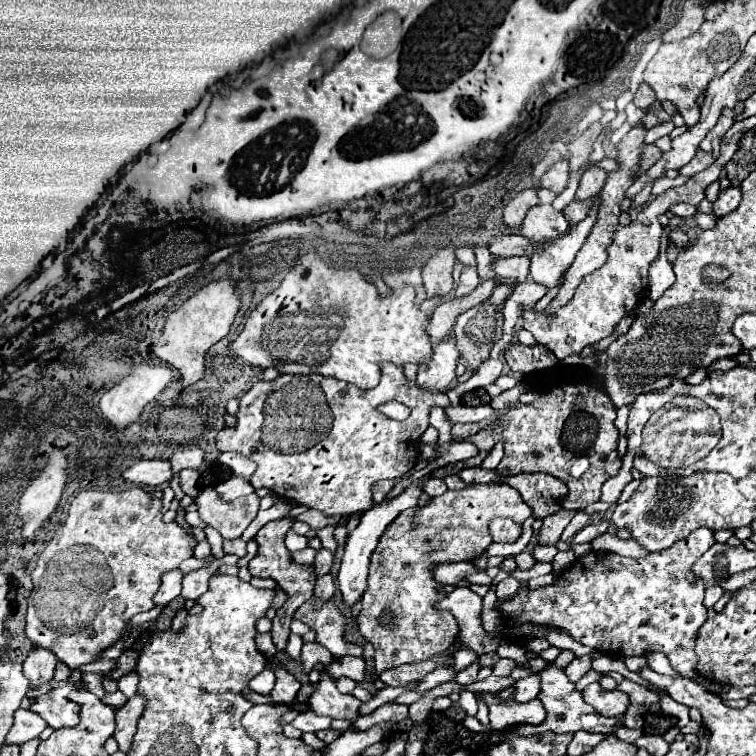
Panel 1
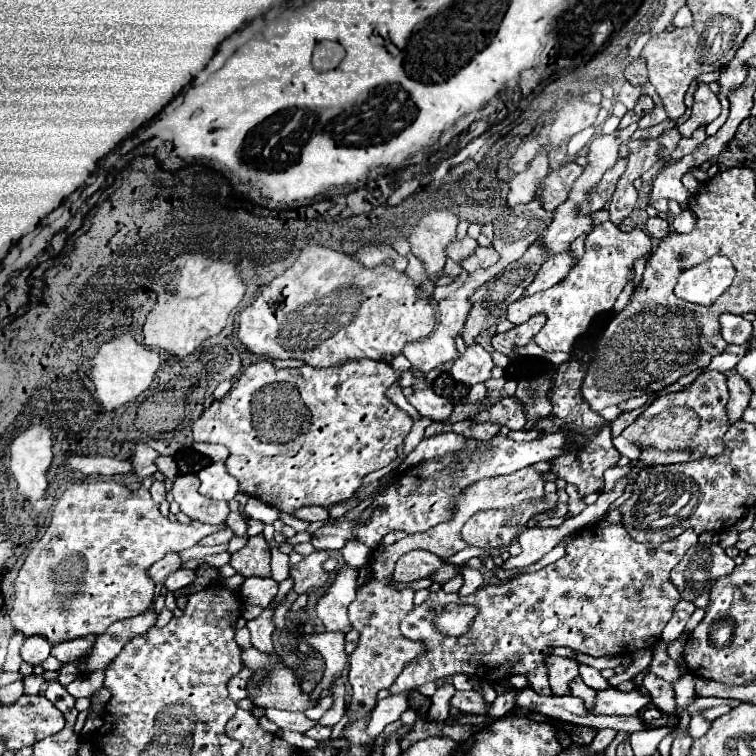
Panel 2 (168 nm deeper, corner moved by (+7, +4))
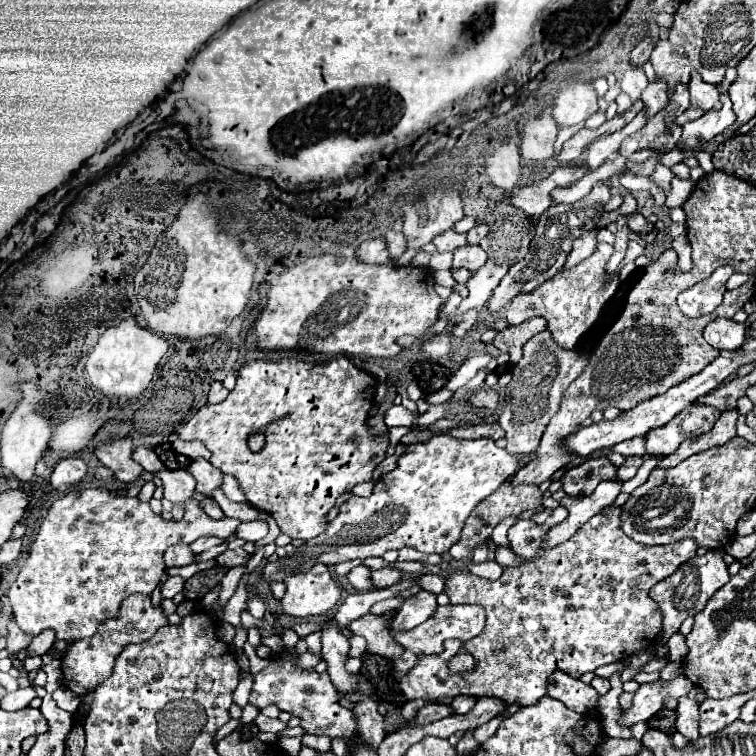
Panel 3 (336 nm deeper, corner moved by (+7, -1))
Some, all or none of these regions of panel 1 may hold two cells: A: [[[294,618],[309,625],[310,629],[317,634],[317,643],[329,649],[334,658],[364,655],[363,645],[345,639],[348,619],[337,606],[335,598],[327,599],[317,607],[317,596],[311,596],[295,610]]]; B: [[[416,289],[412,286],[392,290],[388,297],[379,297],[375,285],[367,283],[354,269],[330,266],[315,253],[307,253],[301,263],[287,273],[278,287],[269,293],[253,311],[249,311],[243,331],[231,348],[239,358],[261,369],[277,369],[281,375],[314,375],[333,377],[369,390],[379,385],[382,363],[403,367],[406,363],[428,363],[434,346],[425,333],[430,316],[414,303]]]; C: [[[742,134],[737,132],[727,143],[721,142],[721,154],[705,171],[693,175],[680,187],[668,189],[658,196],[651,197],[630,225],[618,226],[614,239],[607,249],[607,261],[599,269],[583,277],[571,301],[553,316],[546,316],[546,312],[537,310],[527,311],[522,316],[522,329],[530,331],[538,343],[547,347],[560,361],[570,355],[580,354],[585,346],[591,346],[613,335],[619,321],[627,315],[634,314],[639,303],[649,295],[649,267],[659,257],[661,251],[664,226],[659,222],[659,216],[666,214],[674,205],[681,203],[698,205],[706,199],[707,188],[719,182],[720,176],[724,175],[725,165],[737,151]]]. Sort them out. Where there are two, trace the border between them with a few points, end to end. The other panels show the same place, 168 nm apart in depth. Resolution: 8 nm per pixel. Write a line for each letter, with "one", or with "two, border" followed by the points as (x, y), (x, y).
A: one
B: one
C: one

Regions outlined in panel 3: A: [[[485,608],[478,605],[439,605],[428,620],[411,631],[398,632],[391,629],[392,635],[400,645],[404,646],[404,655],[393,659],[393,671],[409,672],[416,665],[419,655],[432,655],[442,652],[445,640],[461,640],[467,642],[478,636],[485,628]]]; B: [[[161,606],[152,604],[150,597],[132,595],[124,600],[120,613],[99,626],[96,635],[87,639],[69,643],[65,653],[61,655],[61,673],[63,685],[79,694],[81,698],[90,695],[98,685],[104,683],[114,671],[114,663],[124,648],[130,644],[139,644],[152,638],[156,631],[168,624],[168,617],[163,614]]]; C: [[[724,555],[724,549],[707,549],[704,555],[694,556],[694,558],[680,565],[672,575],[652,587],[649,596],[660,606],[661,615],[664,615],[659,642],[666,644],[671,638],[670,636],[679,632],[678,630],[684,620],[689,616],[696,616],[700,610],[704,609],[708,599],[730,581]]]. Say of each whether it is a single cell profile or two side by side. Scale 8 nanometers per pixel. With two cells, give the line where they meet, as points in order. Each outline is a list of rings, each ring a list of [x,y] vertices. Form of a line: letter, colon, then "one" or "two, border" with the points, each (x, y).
A: one
B: one
C: one

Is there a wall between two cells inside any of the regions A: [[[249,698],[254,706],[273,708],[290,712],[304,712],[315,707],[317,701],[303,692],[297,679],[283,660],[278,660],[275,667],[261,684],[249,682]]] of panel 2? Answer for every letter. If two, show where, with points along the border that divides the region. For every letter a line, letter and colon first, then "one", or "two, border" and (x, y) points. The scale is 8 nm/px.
A: one

